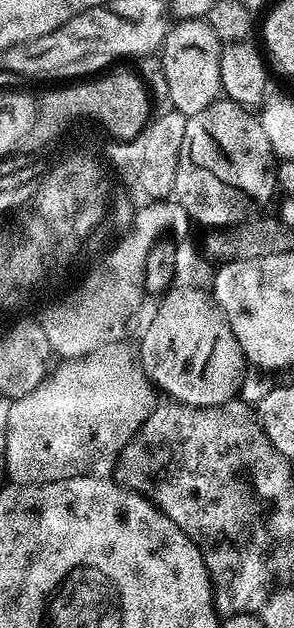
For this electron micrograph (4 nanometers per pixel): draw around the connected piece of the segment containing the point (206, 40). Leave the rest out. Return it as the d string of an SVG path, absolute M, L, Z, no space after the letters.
M206 19L181 21L175 23L163 38L163 46L158 52L159 67L163 70L163 83L167 86L167 95L171 98L170 106L183 115L196 115L220 98L223 86L221 85L221 44Z

